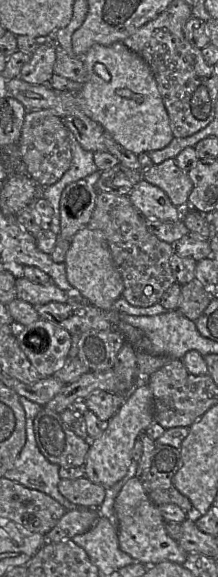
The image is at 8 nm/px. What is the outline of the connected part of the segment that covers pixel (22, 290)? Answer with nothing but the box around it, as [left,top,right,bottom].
[16,274,74,306]

